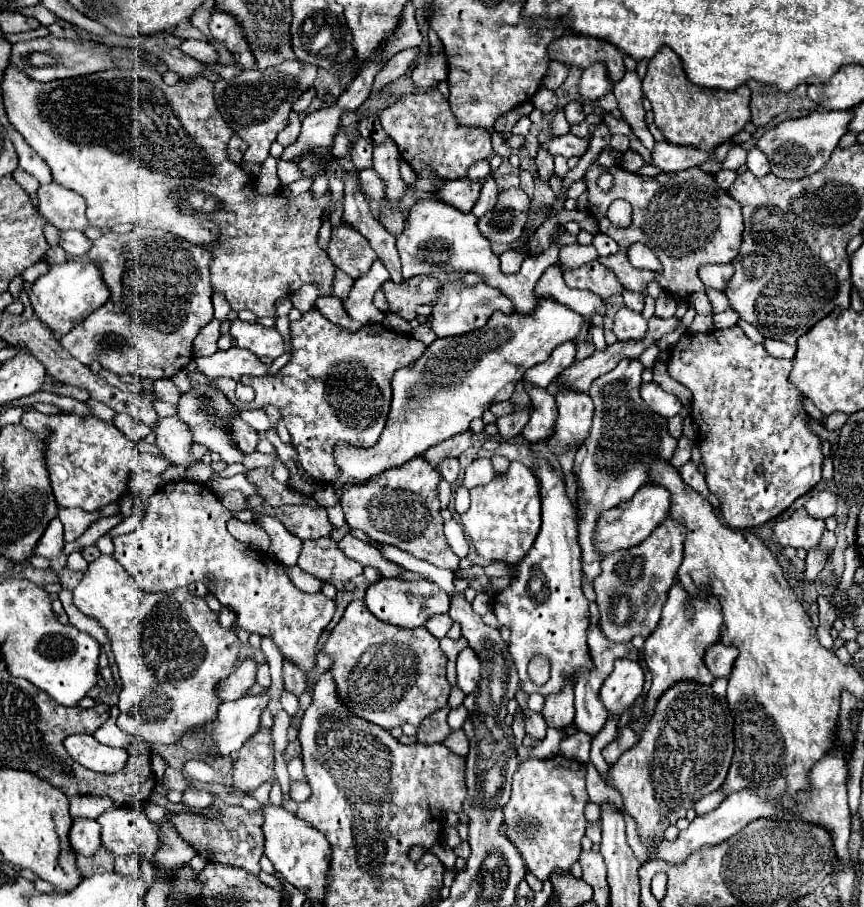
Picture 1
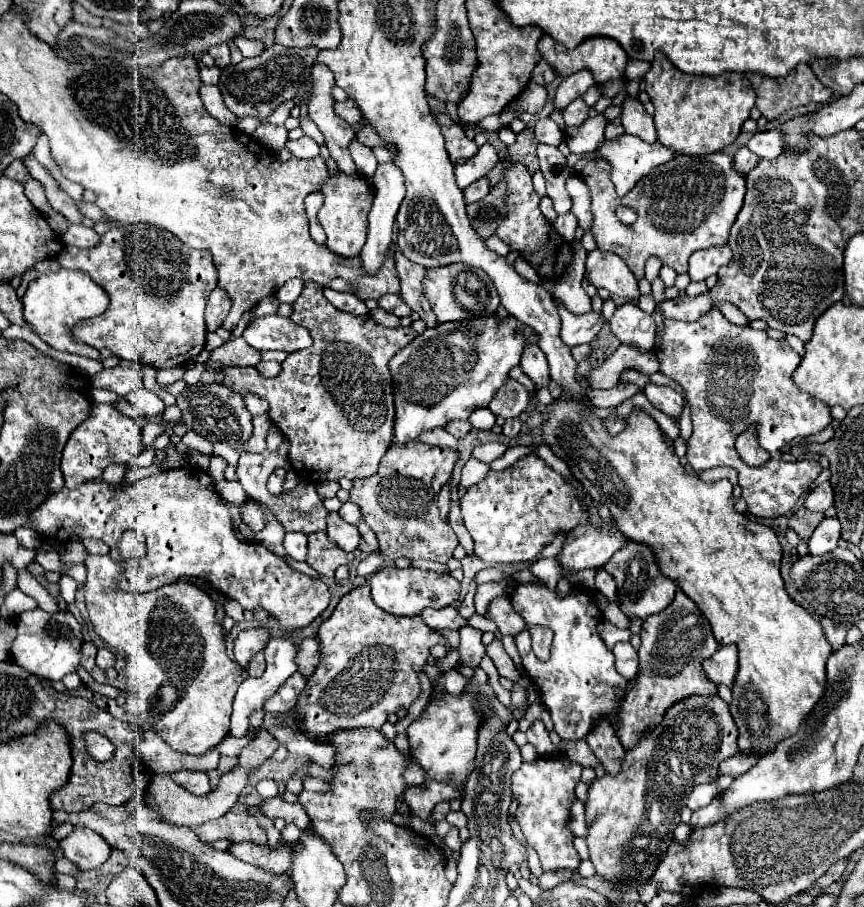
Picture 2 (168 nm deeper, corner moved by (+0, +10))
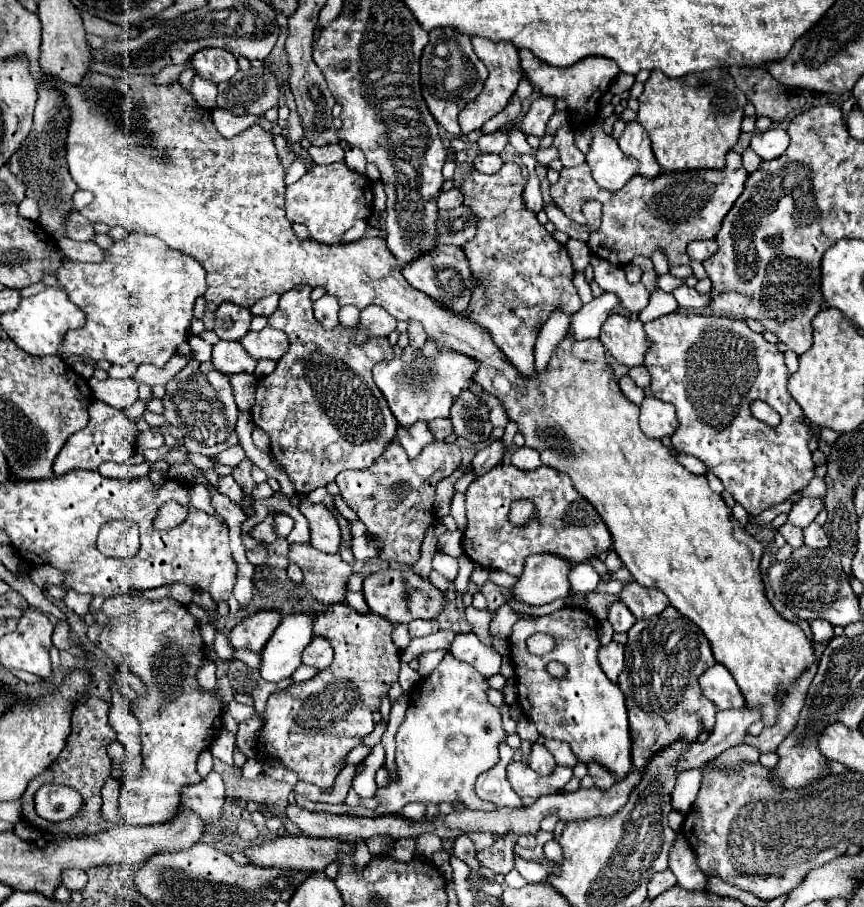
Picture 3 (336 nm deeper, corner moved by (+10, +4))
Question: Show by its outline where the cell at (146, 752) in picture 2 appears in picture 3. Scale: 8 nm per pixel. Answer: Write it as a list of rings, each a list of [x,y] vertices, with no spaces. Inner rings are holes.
[[[206,749],[206,751],[202,751],[202,755],[198,757],[198,775],[204,779],[210,771],[212,771],[212,753]]]

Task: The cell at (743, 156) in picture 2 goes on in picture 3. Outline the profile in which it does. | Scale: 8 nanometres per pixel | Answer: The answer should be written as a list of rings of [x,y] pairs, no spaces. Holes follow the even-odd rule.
[[[746,149],[746,151],[742,153],[742,165],[744,165],[744,169],[746,169],[748,173],[754,173],[760,163],[762,163],[762,159],[758,159],[756,153],[752,153],[752,149]]]

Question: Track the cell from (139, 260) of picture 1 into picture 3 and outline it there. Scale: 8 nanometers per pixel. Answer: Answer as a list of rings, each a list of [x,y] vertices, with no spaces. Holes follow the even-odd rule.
[[[130,233],[124,241],[114,241],[112,247],[104,251],[102,263],[66,261],[56,271],[56,279],[72,297],[72,301],[86,311],[86,325],[78,331],[66,333],[64,345],[60,347],[60,357],[66,359],[68,355],[82,355],[96,363],[106,359],[118,365],[152,363],[160,367],[172,355],[176,355],[178,347],[188,341],[194,301],[196,297],[204,295],[208,287],[206,269],[200,265],[200,261],[182,251],[170,249],[158,237],[144,233]]]

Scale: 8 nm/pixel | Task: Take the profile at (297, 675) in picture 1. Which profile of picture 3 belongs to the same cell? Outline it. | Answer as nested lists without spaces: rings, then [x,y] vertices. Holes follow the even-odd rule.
[[[312,637],[310,645],[302,653],[302,663],[318,671],[326,669],[332,663],[332,647],[324,637]]]

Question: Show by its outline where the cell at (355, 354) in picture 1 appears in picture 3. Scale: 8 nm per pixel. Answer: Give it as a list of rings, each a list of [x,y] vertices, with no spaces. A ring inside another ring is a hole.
[[[298,285],[286,291],[280,295],[276,313],[268,317],[270,327],[288,335],[290,349],[278,361],[276,369],[258,381],[256,405],[252,409],[252,423],[270,435],[270,453],[274,459],[278,459],[280,465],[284,465],[298,495],[306,495],[316,487],[326,487],[342,471],[370,467],[392,443],[398,429],[384,395],[372,379],[372,367],[382,359],[394,357],[390,341],[384,337],[368,337],[364,343],[356,345],[354,335],[358,327],[338,325],[326,331],[314,317],[310,291],[312,287],[308,285]]]

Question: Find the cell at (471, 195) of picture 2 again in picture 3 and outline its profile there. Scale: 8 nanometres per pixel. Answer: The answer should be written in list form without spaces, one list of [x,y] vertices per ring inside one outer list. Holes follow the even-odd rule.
[[[454,187],[454,189],[450,189],[450,191],[442,191],[440,193],[440,197],[438,197],[438,207],[440,209],[454,209],[454,207],[458,207],[458,205],[462,205],[462,193],[460,193],[460,189],[458,187]]]

